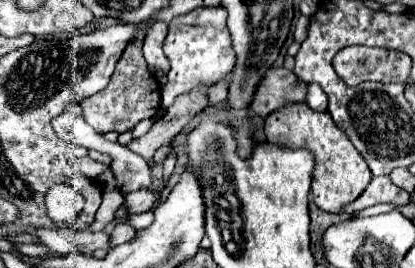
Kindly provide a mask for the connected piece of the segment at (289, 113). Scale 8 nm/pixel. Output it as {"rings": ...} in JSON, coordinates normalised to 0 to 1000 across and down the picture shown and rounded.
{"rings":[[[706,381],[677,396],[667,418],[653,418],[639,440],[639,507],[648,530],[677,530],[701,545],[745,552],[759,582],[759,642],[754,642],[754,746],[773,784],[817,791],[822,769],[851,754],[889,687],[894,642],[880,627],[880,597],[860,582],[860,552],[841,537],[841,515],[802,463],[802,440],[788,418],[754,410],[735,381]]]}

